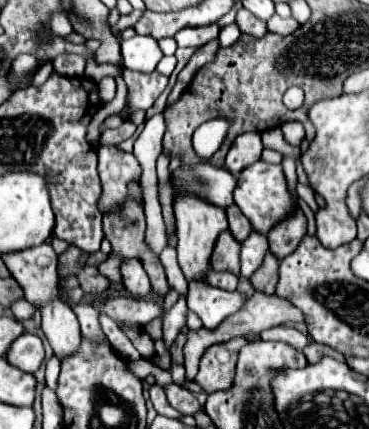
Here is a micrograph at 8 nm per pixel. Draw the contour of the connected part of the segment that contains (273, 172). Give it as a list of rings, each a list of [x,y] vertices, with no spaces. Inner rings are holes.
[[[257,160],[255,164],[247,166],[239,178],[235,188],[235,204],[241,208],[241,212],[247,216],[247,220],[253,224],[253,228],[261,234],[267,234],[273,224],[277,224],[283,216],[291,212],[295,206],[293,196],[287,190],[287,182],[281,170],[281,164],[269,164],[265,160]]]

